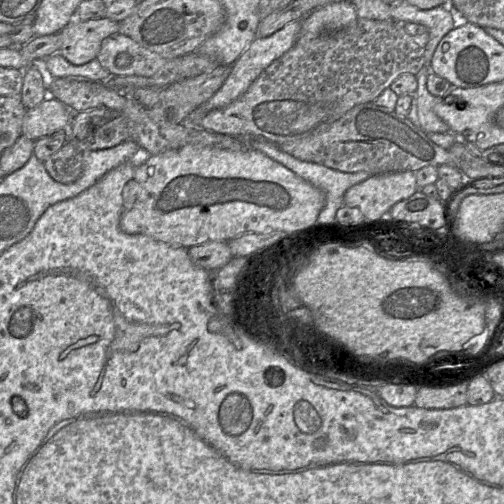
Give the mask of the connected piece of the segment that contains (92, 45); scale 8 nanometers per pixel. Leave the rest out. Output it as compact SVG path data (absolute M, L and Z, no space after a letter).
M108 18L74 19L59 34L61 47L59 54L71 64L83 65L97 58L102 41L119 33L119 22Z

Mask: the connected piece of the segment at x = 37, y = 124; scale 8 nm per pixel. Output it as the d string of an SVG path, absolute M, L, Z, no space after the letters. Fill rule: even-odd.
M47 96L36 107L27 109L22 125L23 135L36 141L69 128L73 116L68 107L59 100Z

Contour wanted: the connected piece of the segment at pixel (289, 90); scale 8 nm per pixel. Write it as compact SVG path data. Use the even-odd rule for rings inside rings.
M358 18L357 21L352 24L351 26L344 28L342 30L332 32L332 33L326 33L322 34L318 37L315 38L310 38L310 37L299 37L295 44L285 53L283 54L280 58L274 60L265 70L261 72L261 74L252 82L252 84L249 86L249 88L246 90L245 93L243 93L239 98L237 98L235 101L230 103L229 105L219 108L219 109L214 109L209 111L206 115L204 115L200 120L198 120L198 127L191 127L191 128L203 128L208 131L213 131L216 133L222 133L222 134L227 134L231 136L253 136L255 138L262 138L266 139L269 142L272 142L274 144L282 144L285 142L293 141L302 137L305 137L307 135L310 135L314 132L320 132L322 130L325 130L326 128L329 127L331 123L339 119L343 114L345 114L348 110L353 108L354 106L362 103L367 103L367 102L373 102L380 94L381 92L390 87L390 85L401 75L403 74L412 74L415 75L418 73L420 69L424 67L424 47L419 46L411 36L409 36L403 29L403 25L400 22L395 22L393 20L388 20L388 21L376 21L376 20L368 20L368 19L362 19Z

